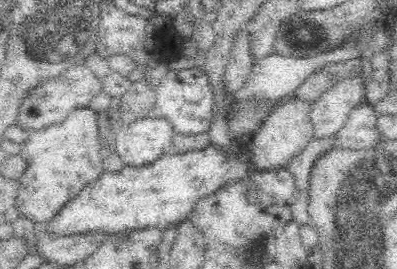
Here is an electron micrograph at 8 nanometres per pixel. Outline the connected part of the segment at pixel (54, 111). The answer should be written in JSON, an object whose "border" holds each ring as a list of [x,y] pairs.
{"border":[[[85,64],[75,65],[64,70],[59,76],[45,81],[29,91],[22,100],[17,122],[31,133],[65,120],[65,117],[79,108],[89,106],[92,100],[102,92],[104,85]]]}

